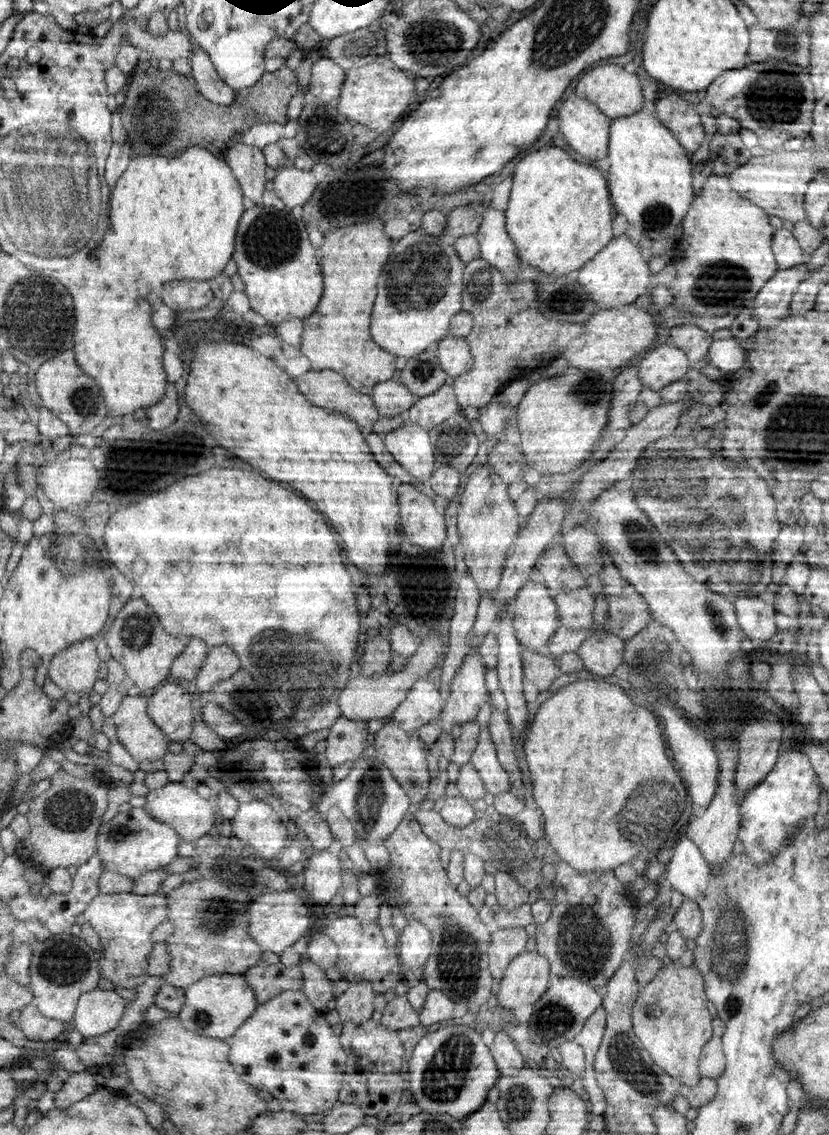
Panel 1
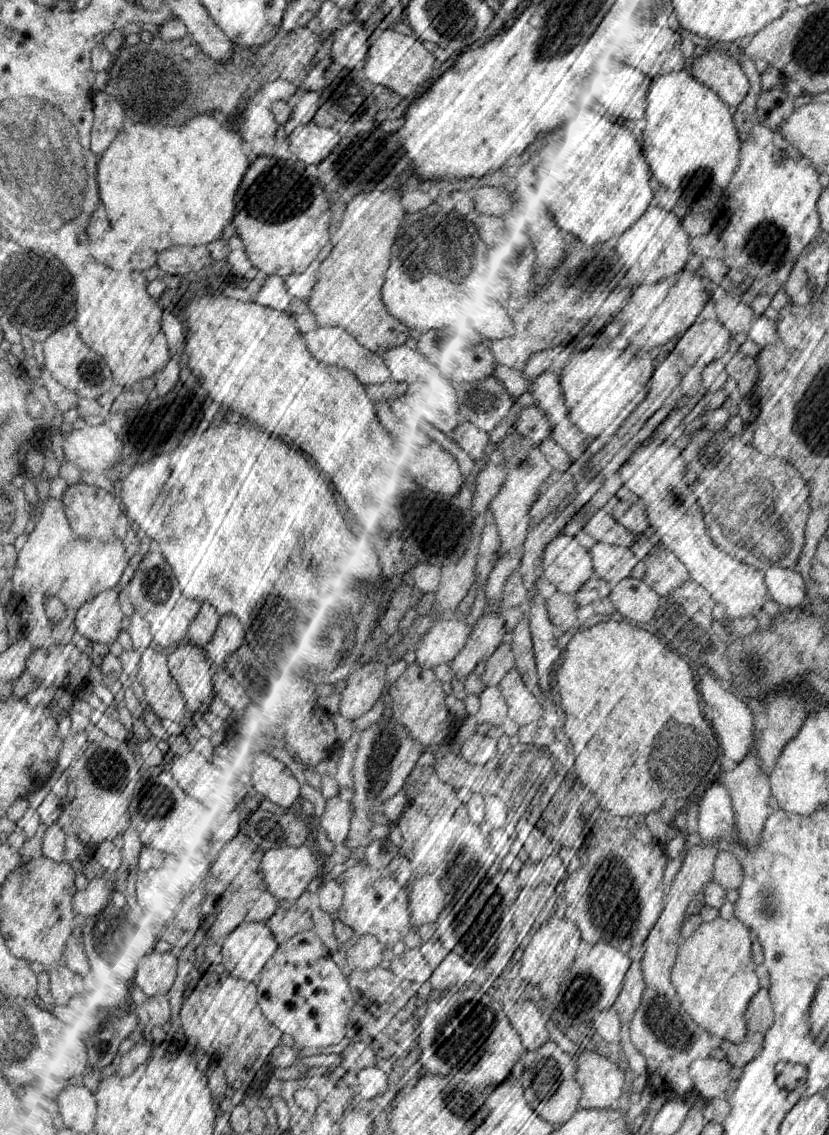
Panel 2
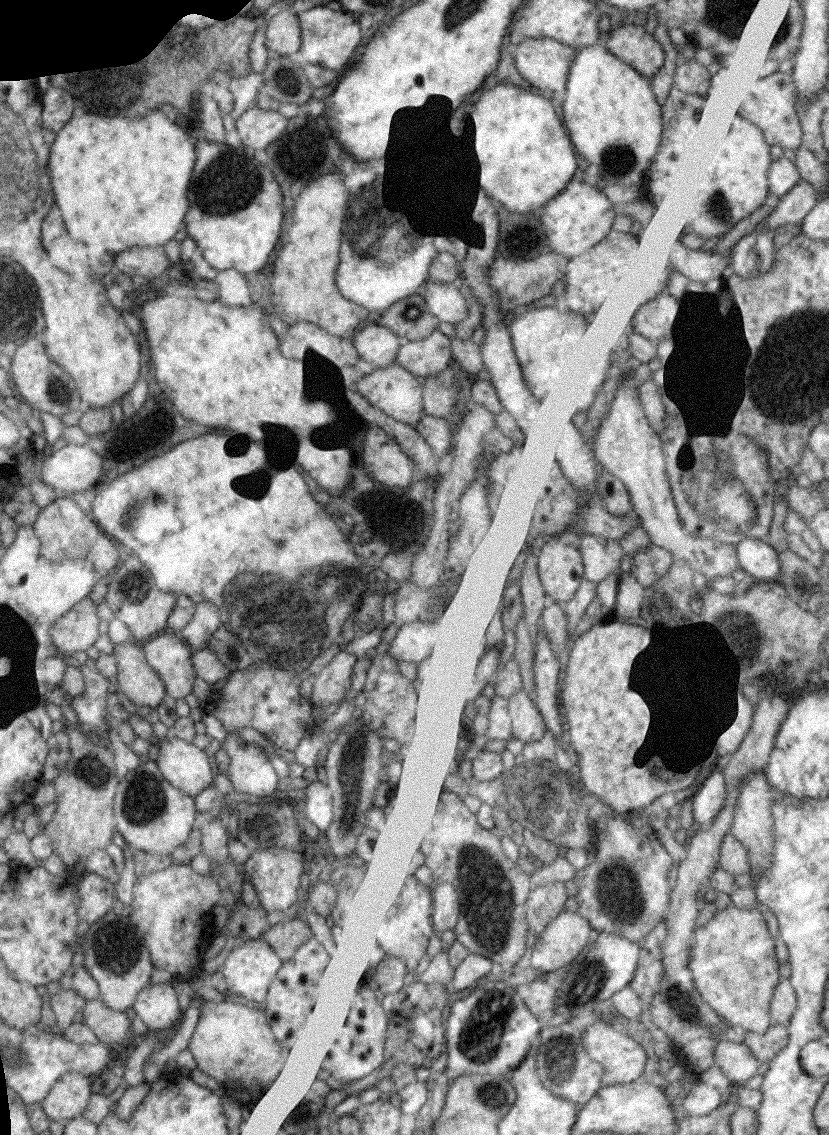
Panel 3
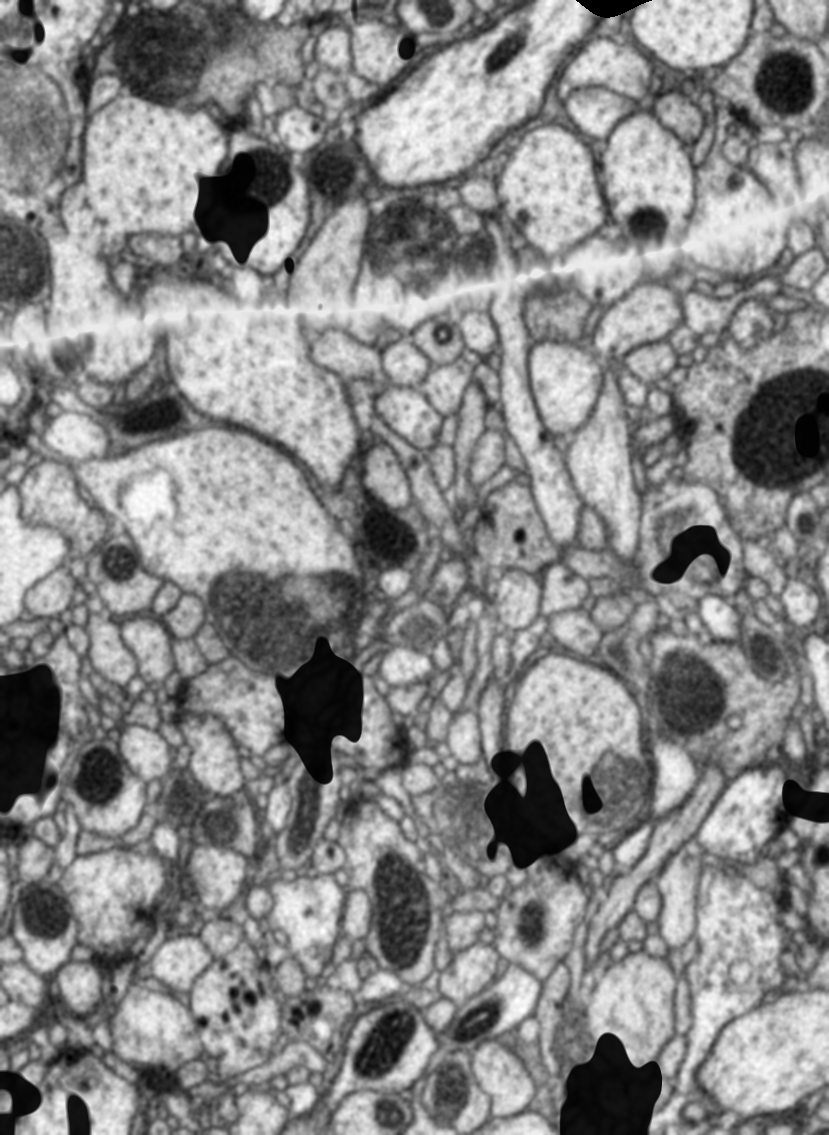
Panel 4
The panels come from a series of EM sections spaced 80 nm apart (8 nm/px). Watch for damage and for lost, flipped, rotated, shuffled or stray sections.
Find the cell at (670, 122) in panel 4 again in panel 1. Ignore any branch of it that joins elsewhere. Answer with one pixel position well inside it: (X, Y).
(681, 119)

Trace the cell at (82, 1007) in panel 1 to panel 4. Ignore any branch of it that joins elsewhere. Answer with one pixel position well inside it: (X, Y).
(81, 985)

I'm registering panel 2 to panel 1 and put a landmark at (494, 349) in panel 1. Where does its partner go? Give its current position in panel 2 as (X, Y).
(530, 317)

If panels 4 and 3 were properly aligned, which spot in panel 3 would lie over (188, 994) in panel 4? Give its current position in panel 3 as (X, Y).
(264, 1002)

